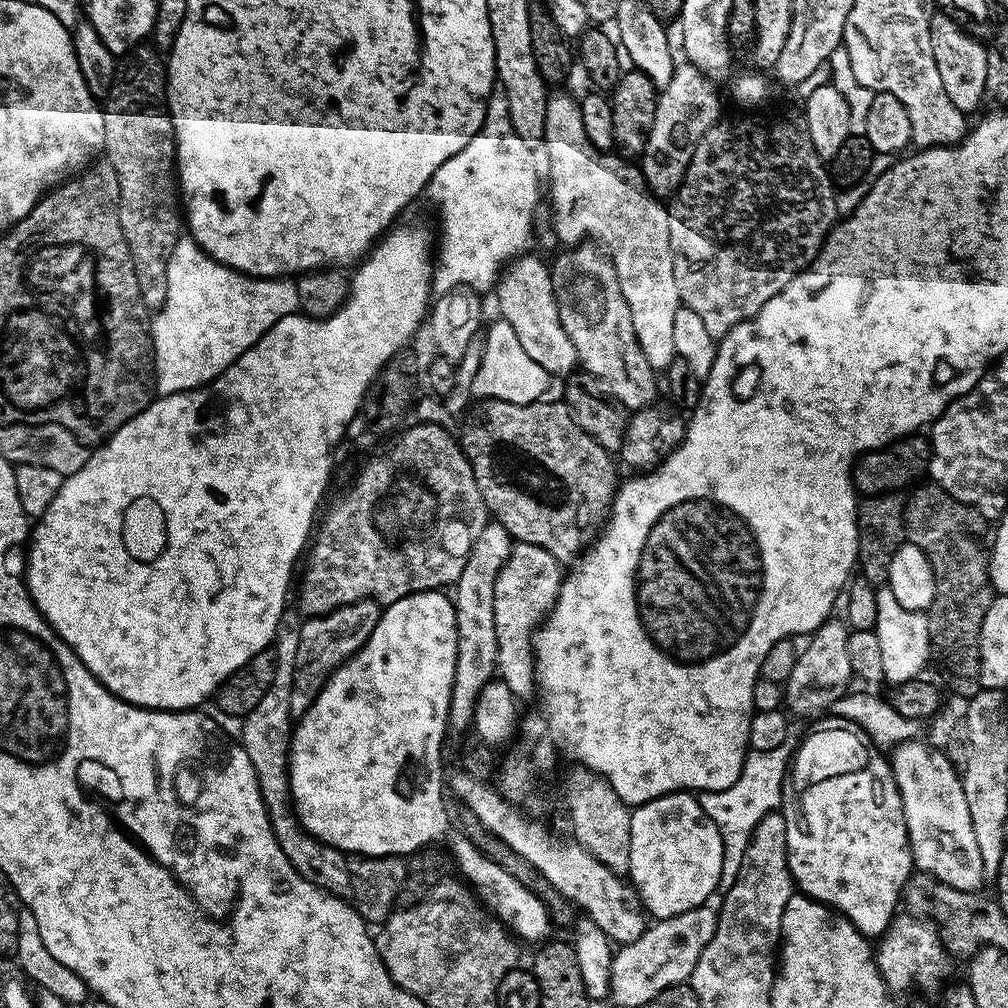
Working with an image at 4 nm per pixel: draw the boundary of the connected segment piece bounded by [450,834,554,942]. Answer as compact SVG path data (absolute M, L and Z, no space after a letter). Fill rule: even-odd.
M456 834L453 838L450 856L455 863L456 860L460 863L459 875L476 893L480 903L508 929L509 933L515 934L521 941L524 939L544 942L549 939L548 931L553 931L554 925L552 917L548 915L548 907L529 888L522 886L522 882L518 882L514 874L502 870L498 862L494 862L489 856L484 856L482 850L478 850L474 842L470 842L463 834Z

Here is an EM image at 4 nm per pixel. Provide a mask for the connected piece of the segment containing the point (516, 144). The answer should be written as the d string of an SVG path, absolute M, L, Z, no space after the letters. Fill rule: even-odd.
M493 87L491 96L488 97L488 112L484 115L484 125L471 142L466 145L458 154L454 154L454 158L450 158L446 162L442 162L442 166L438 166L438 170L430 178L426 189L426 196L432 199L432 204L436 208L440 208L440 232L438 228L438 259L435 261L432 269L432 290L437 297L442 297L447 292L453 292L455 288L469 288L477 294L491 293L500 279L502 269L509 262L522 257L529 251L528 243L532 240L532 219L536 216L536 203L540 200L540 192L542 196L542 180L536 177L536 164L532 161L532 152L527 141L516 136L514 126L510 122L510 114L508 113L508 103L506 102L506 94L500 87Z

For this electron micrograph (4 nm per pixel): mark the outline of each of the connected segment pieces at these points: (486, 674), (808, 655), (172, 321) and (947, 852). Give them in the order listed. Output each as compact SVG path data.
M495 522L488 523L482 534L474 538L470 558L466 558L466 566L462 566L462 574L454 585L458 654L448 711L448 732L451 735L463 737L471 729L478 696L487 684L493 683L497 675L498 638L494 638L494 582L510 554L513 543L512 537L504 527Z
M829 618L821 628L807 637L805 648L799 649L796 665L790 678L783 685L784 699L787 707L800 716L808 716L811 712L831 709L833 702L842 698L849 691L848 683L853 683L850 653L846 650L849 627L847 623Z
M181 235L177 245L174 246L174 252L170 256L169 265L166 266L167 293L165 304L155 313L151 321L152 329L152 350L154 353L154 388L161 396L169 396L175 392L189 392L191 388L202 388L209 384L218 374L222 374L233 364L238 357L246 354L250 346L254 346L272 327L282 318L293 315L299 309L298 290L295 283L288 278L261 278L259 276L246 276L242 272L236 272L232 268L227 268L225 264L219 264L212 256L206 255L203 250L197 246L196 241L191 236Z
M920 738L907 740L905 744L897 744L890 752L890 763L894 782L902 798L902 810L906 818L908 841L912 847L912 863L919 871L927 872L963 892L979 889L980 883L986 879L982 854L978 850L978 838L974 838L974 826L970 822L970 806L966 806L964 781L961 773L947 760L943 747L923 744Z

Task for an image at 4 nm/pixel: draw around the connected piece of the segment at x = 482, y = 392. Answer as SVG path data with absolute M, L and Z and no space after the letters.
M496 318L488 328L488 334L483 337L485 342L485 356L478 369L478 376L474 380L473 393L485 400L501 400L515 404L534 404L545 395L550 381L549 372L534 362L522 350L518 337L512 326L504 319Z

